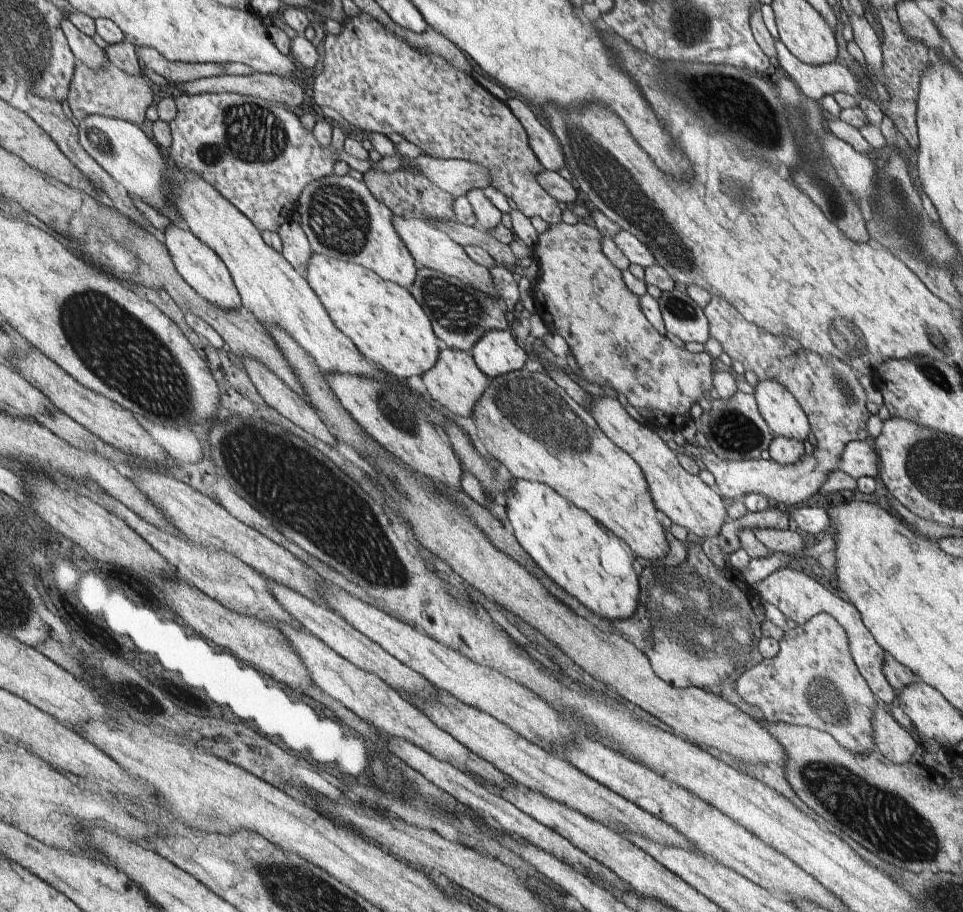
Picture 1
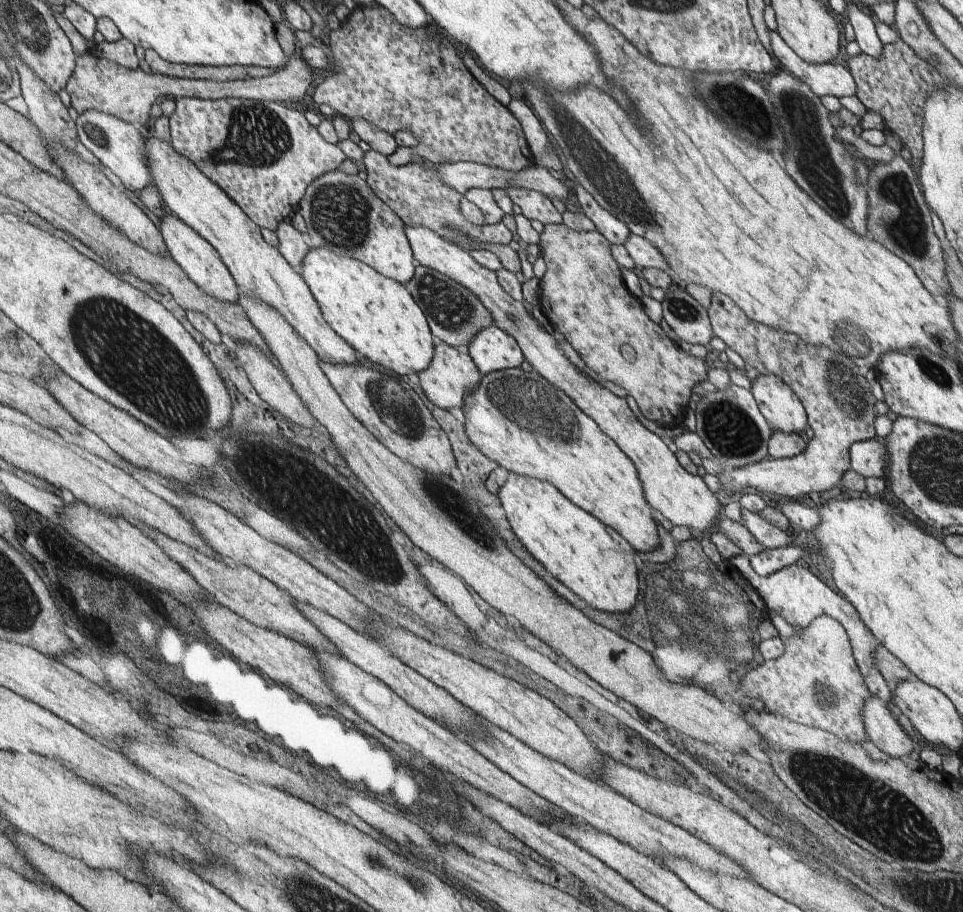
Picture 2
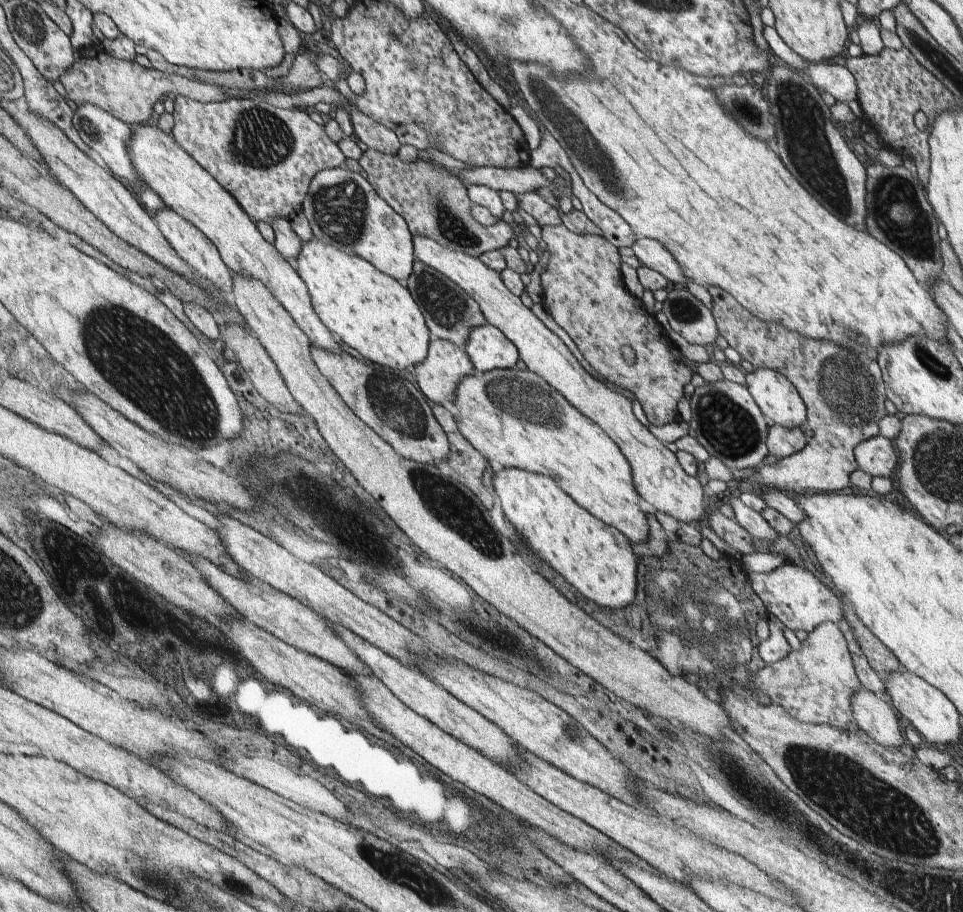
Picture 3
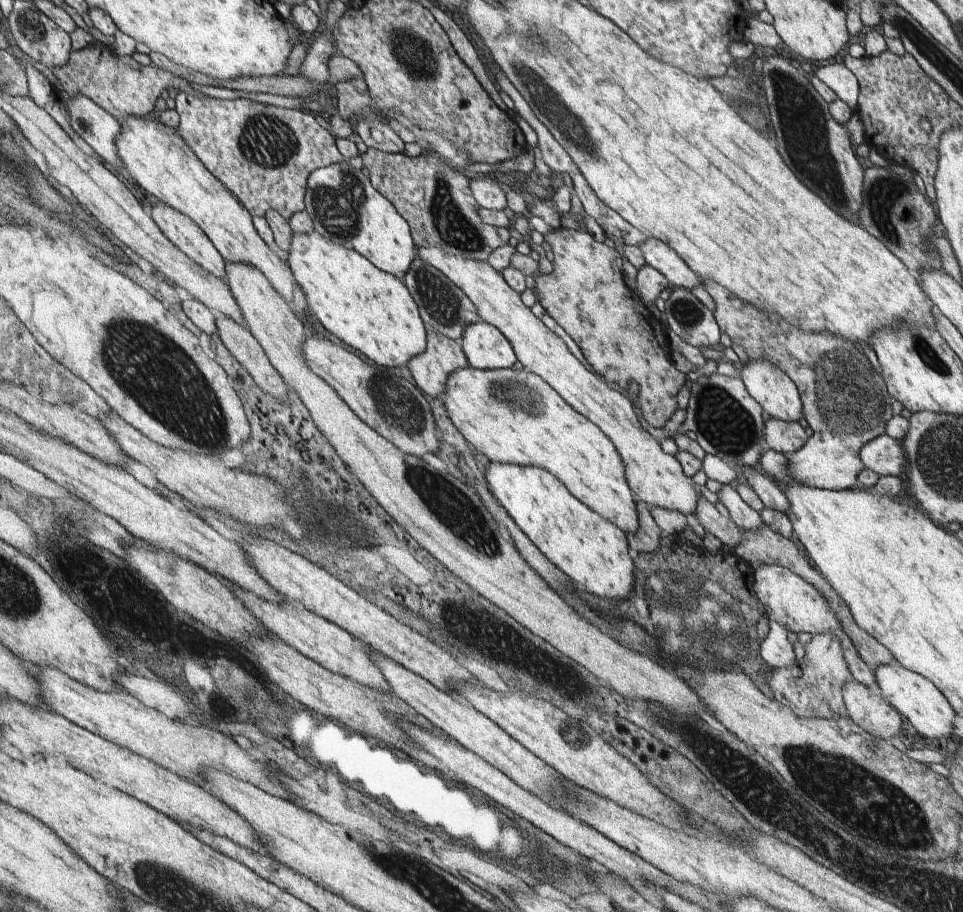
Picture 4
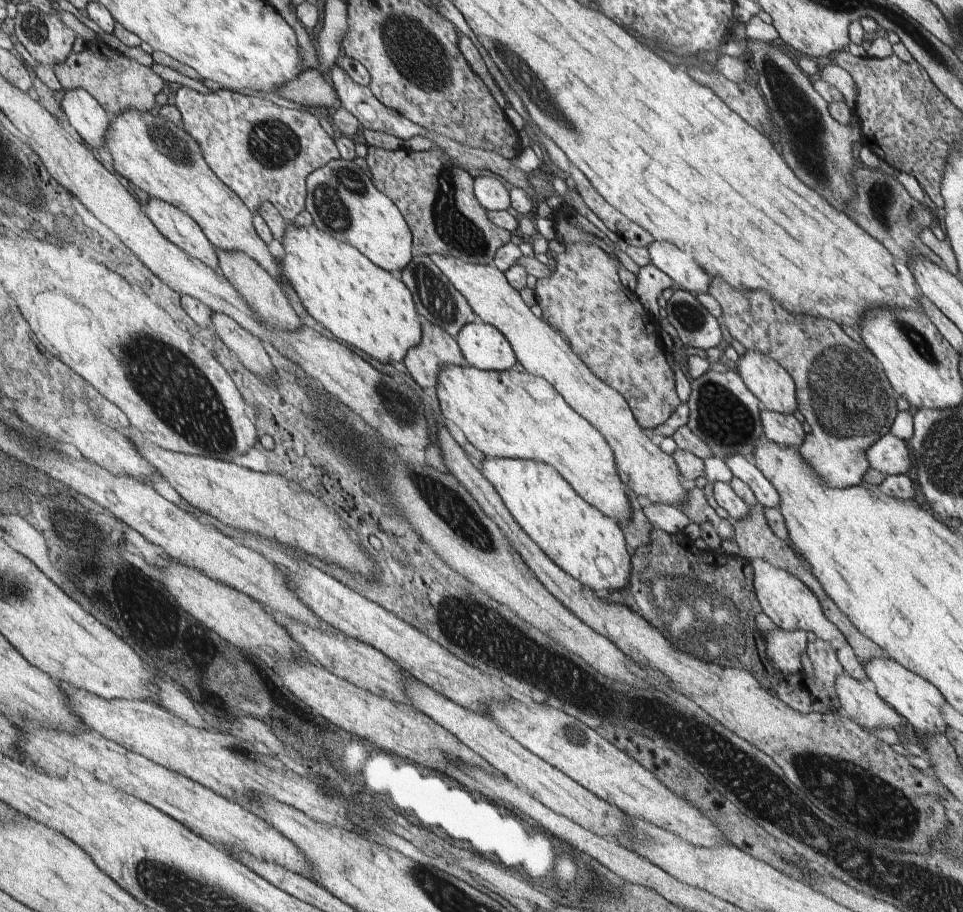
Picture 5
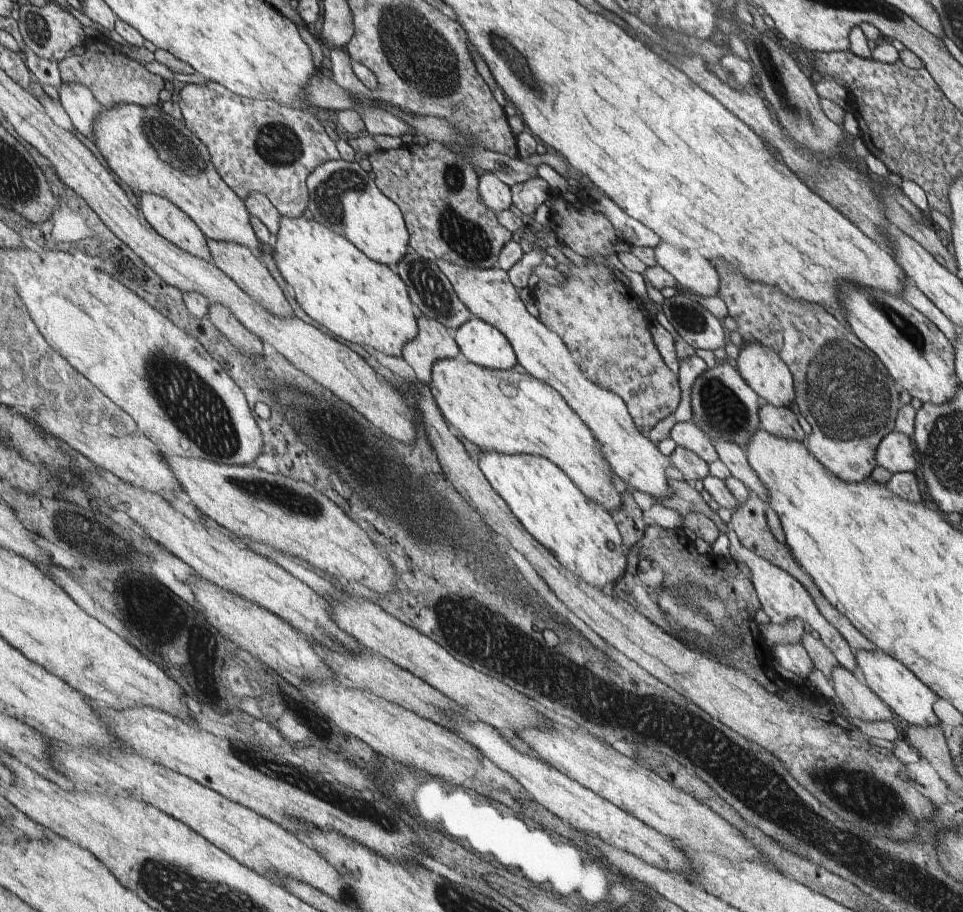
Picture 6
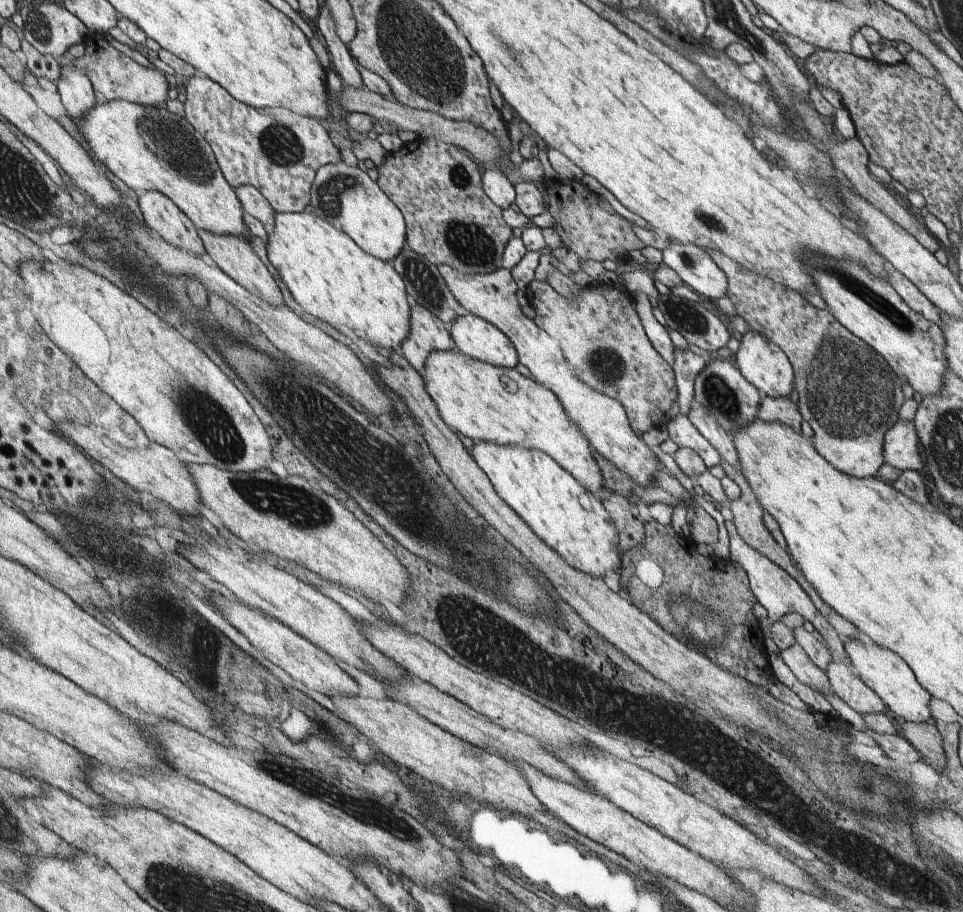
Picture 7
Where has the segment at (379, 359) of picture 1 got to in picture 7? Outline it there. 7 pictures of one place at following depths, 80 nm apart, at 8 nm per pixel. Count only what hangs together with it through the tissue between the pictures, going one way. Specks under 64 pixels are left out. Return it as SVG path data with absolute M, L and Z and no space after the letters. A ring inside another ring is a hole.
M276 212L274 224L274 228L268 232L268 258L304 311L334 327L335 324L348 326L358 338L369 341L379 350L397 350L409 333L411 299L393 263L368 254L346 231L313 212Z

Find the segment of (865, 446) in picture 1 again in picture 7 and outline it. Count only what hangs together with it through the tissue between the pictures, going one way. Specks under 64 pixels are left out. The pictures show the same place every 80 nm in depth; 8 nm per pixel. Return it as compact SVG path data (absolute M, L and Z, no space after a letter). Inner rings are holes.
M898 419L883 442L885 463L903 471L919 471L924 464L919 436L913 420Z

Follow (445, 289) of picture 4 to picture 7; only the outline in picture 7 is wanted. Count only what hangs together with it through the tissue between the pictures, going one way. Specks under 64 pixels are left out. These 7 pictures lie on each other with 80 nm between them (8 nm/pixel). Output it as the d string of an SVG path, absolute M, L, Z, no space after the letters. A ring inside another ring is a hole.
M405 245L404 248L393 258L393 267L402 277L408 297L420 305L426 306L439 319L442 319L446 326L450 327L460 315L465 315L466 310L462 308L459 302L448 290L445 280L442 278L438 266L432 264L428 258L418 254L415 250L410 250L412 246Z

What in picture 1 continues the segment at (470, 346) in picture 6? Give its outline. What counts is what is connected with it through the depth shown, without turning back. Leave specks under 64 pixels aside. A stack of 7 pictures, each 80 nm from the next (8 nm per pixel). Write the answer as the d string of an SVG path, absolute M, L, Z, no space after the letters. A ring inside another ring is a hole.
M510 329L489 330L474 343L470 353L478 368L491 379L525 369L528 352Z

